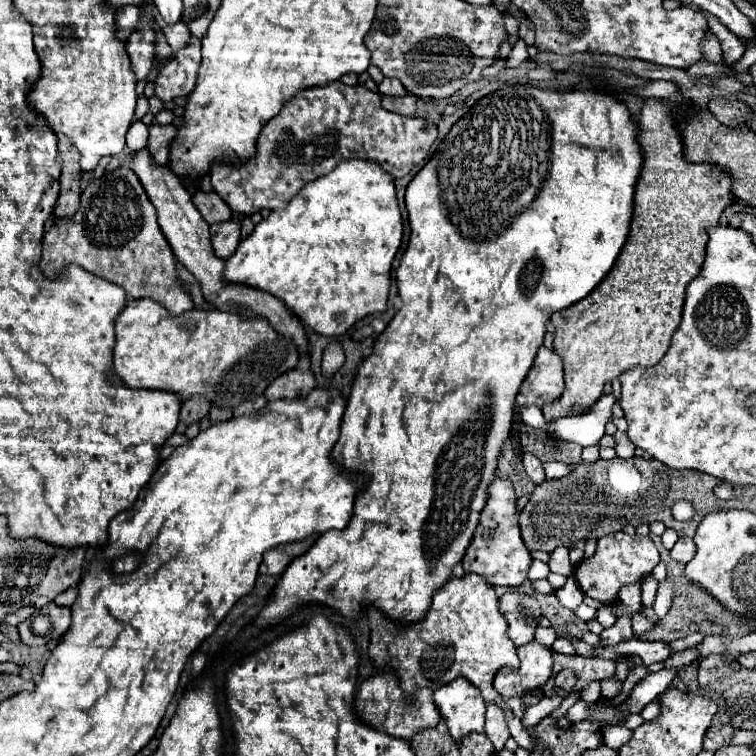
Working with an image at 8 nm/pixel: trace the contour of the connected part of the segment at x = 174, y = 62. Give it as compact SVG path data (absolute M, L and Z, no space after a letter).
M191 39L187 49L171 53L169 63L161 67L155 81L155 97L159 97L161 101L171 101L173 97L187 97L191 93L201 61L197 47L201 47L201 41Z

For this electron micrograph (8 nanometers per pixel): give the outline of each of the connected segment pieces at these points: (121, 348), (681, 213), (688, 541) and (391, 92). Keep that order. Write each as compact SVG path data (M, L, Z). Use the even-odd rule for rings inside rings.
M127 301L123 313L115 319L115 351L113 351L113 367L111 373L121 379L121 383L129 389L159 389L171 391L181 401L187 401L193 395L207 399L211 405L219 409L235 409L243 401L253 401L263 395L267 385L279 375L295 369L299 361L299 353L295 345L275 333L267 319L247 319L241 315L225 313L225 311L203 311L191 309L183 313L183 317L167 317L167 311L155 301Z
M647 99L647 101L645 101L645 105L643 105L643 109L641 109L641 115L639 115L639 121L637 121L637 131L639 131L639 133L637 133L637 141L639 141L641 153L643 153L643 167L641 167L641 173L639 173L639 181L637 181L637 185L635 185L635 203L633 203L633 217L631 217L631 227L629 227L627 241L625 241L625 245L623 245L623 249L621 249L621 253L619 253L615 265L611 267L611 271L607 273L607 277L595 287L595 291L593 291L587 299L583 299L583 301L579 301L579 303L575 303L575 305L571 305L571 307L567 307L567 309L563 309L563 311L559 311L559 313L555 313L555 315L551 317L551 323L553 323L553 327L555 327L553 351L555 351L555 353L563 359L563 363L565 363L565 391L563 391L563 395L561 395L557 401L553 401L553 403L549 403L549 405L543 407L543 415L545 415L545 421L547 421L547 423L551 423L551 421L555 421L555 419L559 419L559 417L575 415L571 407L579 407L583 413L587 413L587 411L595 405L595 401L603 395L603 385L605 385L607 381L617 379L623 371L633 369L633 367L653 367L653 365L665 355L665 351L669 349L671 335L675 333L675 329L677 329L679 323L681 323L681 309L683 309L683 303L685 303L685 289L687 289L689 281L693 281L693 279L699 275L701 265L703 265L703 259L705 259L707 227L719 225L719 217L721 217L723 209L725 209L727 205L731 205L731 201L733 201L731 177L729 177L729 175L725 175L719 167L709 165L709 163L705 163L705 165L695 165L695 163L687 163L687 161L685 161L685 157L683 157L681 133L677 133L677 129L675 129L675 115L673 115L673 111L675 111L677 107L685 109L685 107L691 107L691 103L673 105L673 103L669 103L669 101L657 101L657 99Z
M679 537L679 541L675 543L675 547L669 551L671 559L677 563L687 563L695 553L695 543L691 537Z
M383 79L381 83L379 83L379 93L381 95L389 95L389 97L403 97L407 91L403 89L403 85L401 85L401 81L399 79Z

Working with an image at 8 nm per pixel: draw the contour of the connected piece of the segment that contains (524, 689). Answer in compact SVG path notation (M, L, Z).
M537 641L519 647L519 659L519 671L499 671L495 675L495 691L501 697L517 697L541 689L553 673L551 649L539 645Z

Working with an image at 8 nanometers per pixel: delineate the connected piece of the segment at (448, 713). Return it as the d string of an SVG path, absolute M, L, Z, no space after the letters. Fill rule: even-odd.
M463 677L435 691L435 707L453 741L461 743L471 733L485 733L485 701Z

